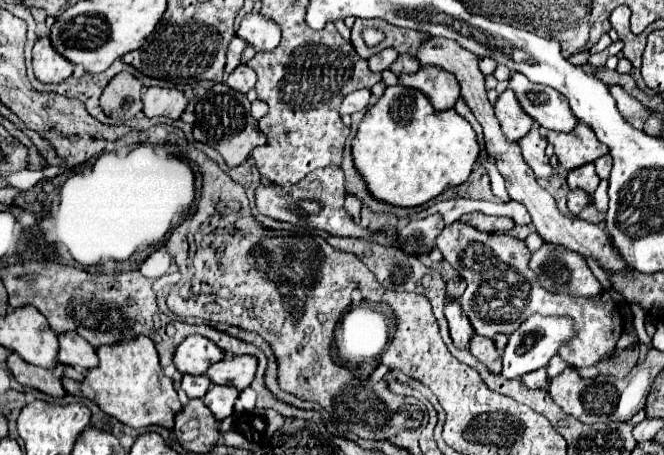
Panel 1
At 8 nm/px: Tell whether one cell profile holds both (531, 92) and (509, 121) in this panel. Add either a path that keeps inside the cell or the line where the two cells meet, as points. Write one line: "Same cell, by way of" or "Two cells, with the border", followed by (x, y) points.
Two cells, with the border (508, 89), (511, 89), (516, 94), (520, 107), (535, 122)

